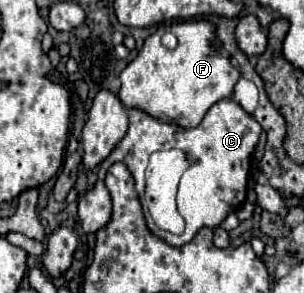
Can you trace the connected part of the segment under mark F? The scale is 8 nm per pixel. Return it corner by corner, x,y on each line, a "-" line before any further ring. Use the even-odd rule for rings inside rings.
182,21
182,23
162,25
162,27
158,27
156,33
146,37
146,41
144,41
142,49
138,51
136,59
130,61
126,65
126,69
120,73
122,87
120,87
118,97
124,103
124,107
138,107
138,109
142,109
142,111
162,119
162,121
178,123
180,127
196,127
202,121
202,117
206,115
206,111
216,101
232,95
238,77
240,77
240,71
218,49
218,43
216,43
216,25
210,23
210,21
-
166,29
170,29
178,37
178,47
174,51
164,49
160,45
160,37
162,37
162,33

